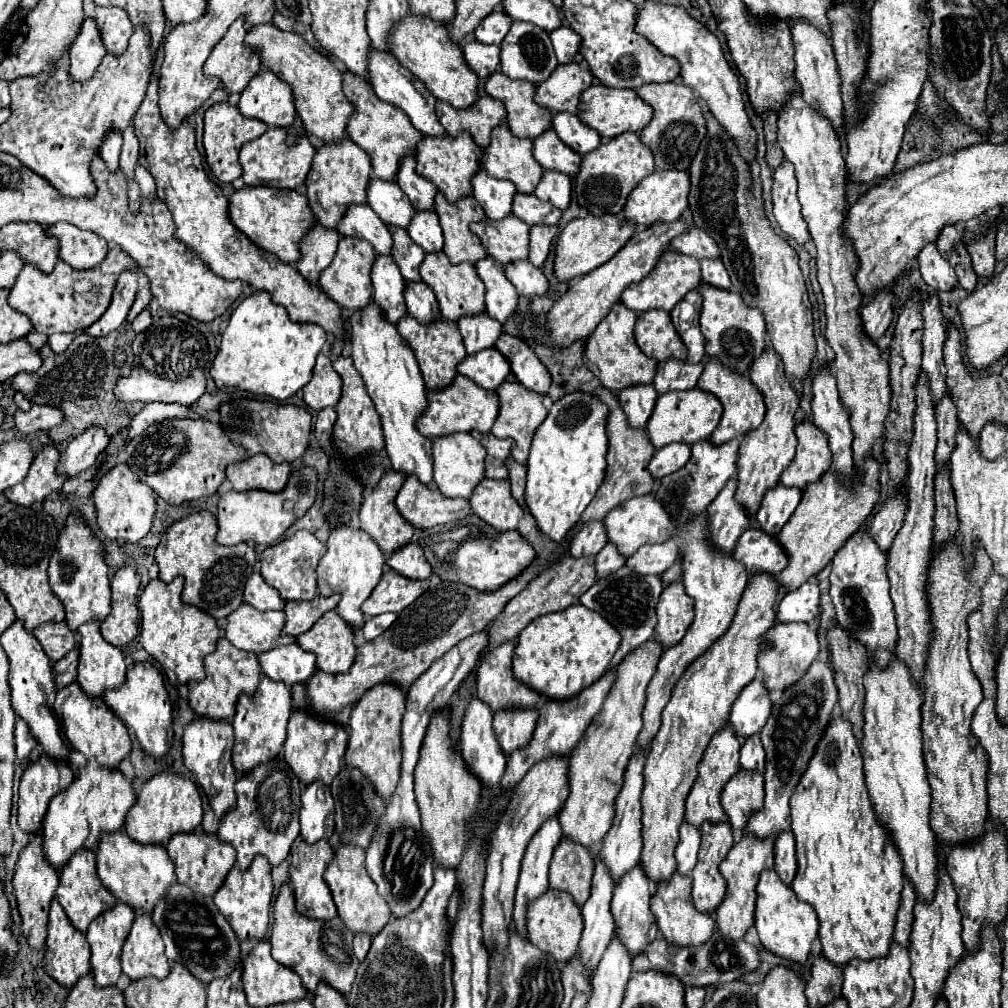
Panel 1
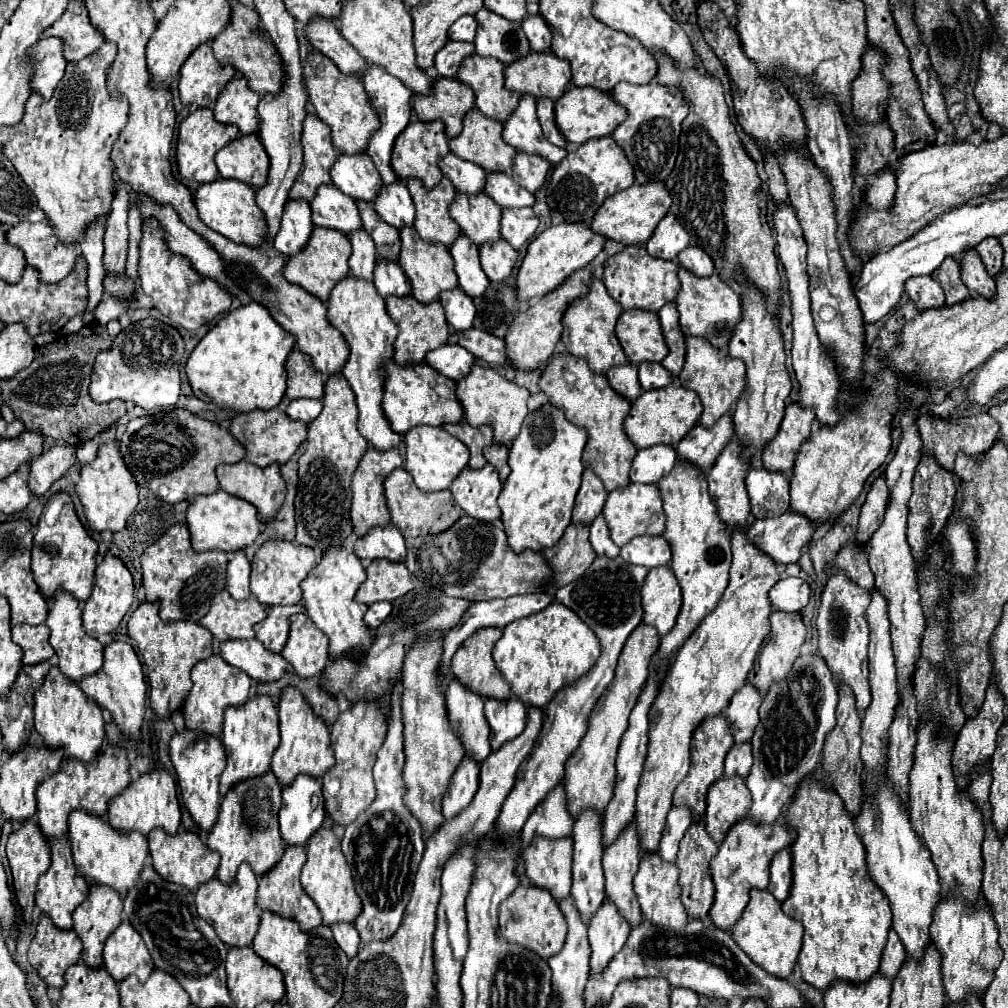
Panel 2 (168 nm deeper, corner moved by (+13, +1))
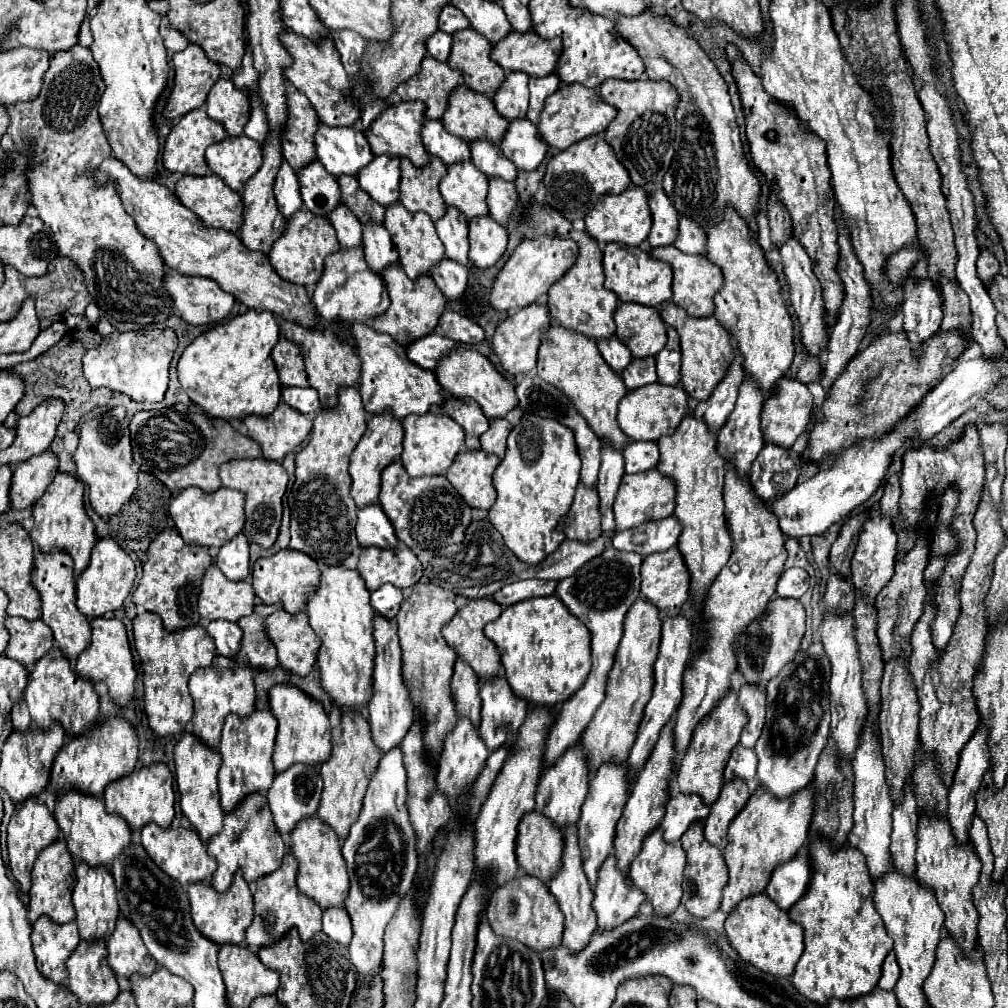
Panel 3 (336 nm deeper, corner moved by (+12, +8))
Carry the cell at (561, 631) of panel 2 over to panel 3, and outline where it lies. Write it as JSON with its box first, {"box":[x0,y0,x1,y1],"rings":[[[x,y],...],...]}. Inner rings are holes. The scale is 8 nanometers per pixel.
{"box":[485,595,591,707],"rings":[[[557,595],[523,599],[521,603],[505,607],[495,621],[485,625],[485,635],[497,645],[505,677],[513,691],[533,705],[553,707],[565,703],[585,683],[591,667],[589,629],[565,611]]]}

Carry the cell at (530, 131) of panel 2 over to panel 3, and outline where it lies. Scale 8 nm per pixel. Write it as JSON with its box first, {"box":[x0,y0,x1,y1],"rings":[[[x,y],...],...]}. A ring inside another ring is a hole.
{"box":[493,71,529,119],"rings":[[[513,71],[505,77],[505,83],[495,91],[493,103],[495,109],[505,117],[505,119],[517,119],[525,117],[527,105],[529,105],[529,87],[527,87],[529,77],[521,71]]]}

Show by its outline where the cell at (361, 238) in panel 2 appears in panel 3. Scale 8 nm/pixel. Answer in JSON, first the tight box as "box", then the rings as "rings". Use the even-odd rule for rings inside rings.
{"box":[327,205,361,249],"rings":[[[341,205],[341,207],[337,207],[337,211],[331,211],[327,215],[327,219],[337,233],[337,241],[341,247],[353,249],[353,247],[361,245],[361,223],[353,215],[353,211],[349,211],[345,205]]]}

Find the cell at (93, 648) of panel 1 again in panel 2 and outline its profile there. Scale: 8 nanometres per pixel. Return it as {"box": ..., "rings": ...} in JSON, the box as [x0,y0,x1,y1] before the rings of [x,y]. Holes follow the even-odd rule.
{"box":[46,592,104,682],"rings":[[[68,592],[56,594],[56,600],[54,600],[54,604],[48,612],[48,618],[46,618],[46,626],[50,628],[50,644],[58,656],[58,668],[66,678],[72,678],[72,682],[80,682],[86,676],[96,674],[102,668],[104,646],[84,632],[84,628],[82,628],[82,606],[72,594],[68,594]]]}

